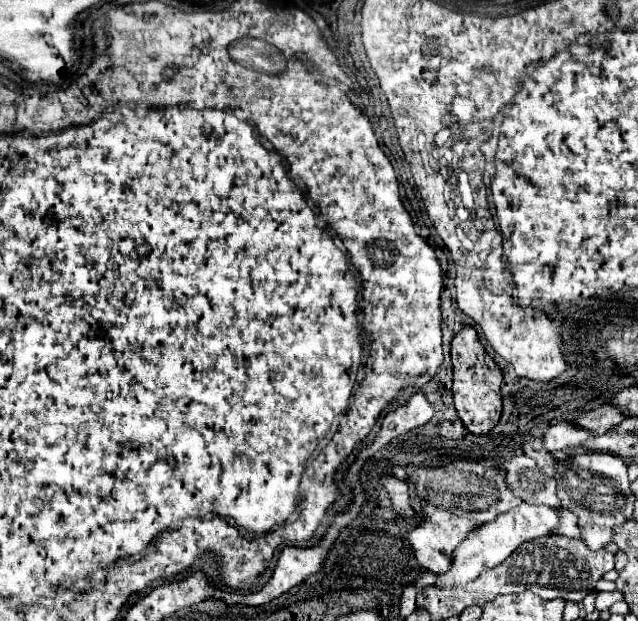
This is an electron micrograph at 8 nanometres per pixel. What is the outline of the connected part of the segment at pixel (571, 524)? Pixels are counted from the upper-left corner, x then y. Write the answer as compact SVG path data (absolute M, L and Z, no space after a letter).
M559 511L559 515L561 515L561 525L555 533L579 539L581 535L579 535L579 529L577 529L577 517L573 513L565 513L565 511Z

